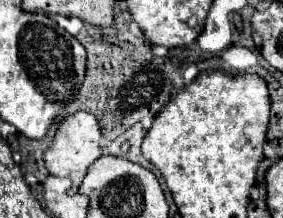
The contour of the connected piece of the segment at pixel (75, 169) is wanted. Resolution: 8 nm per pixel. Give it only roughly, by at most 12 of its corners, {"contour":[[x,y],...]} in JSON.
{"contour":[[88,112],[58,122],[44,152],[50,176],[78,192],[102,154],[100,126]]}

